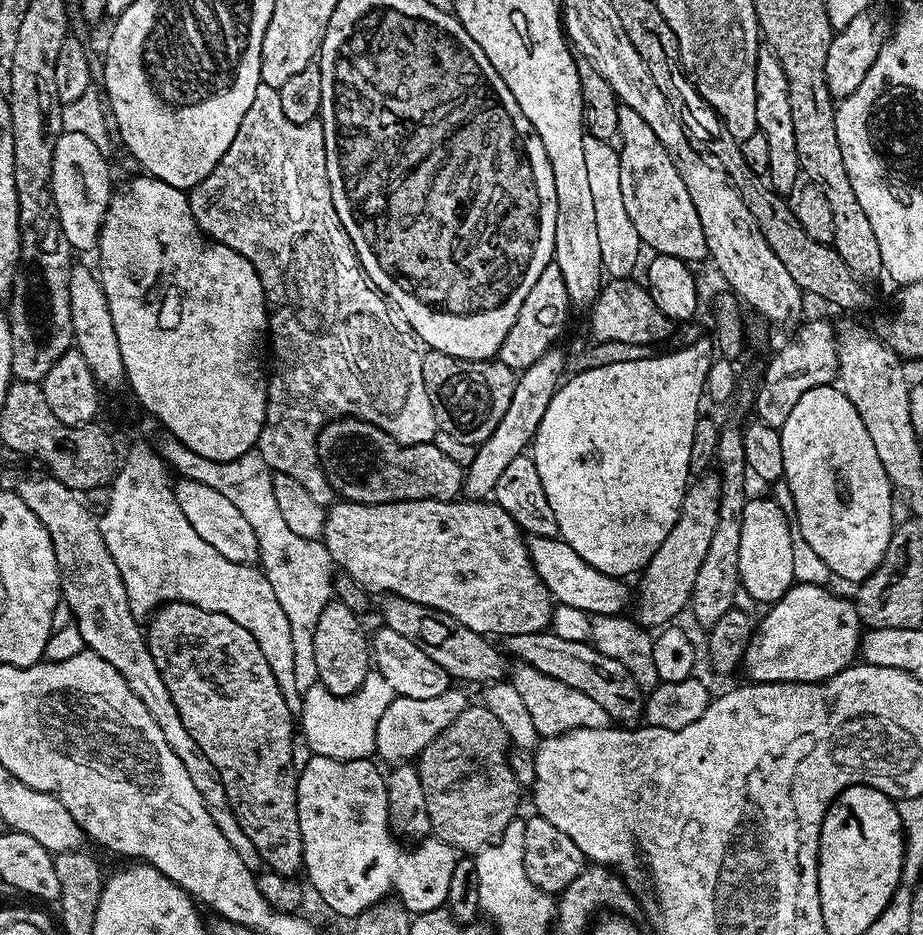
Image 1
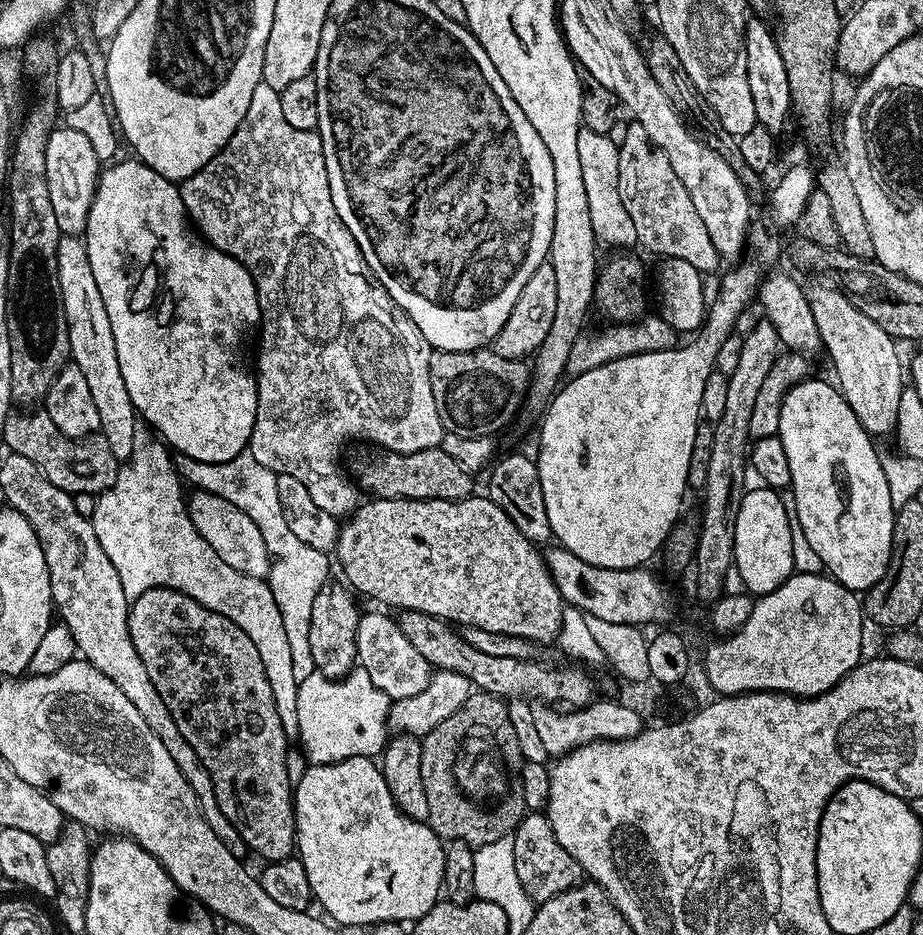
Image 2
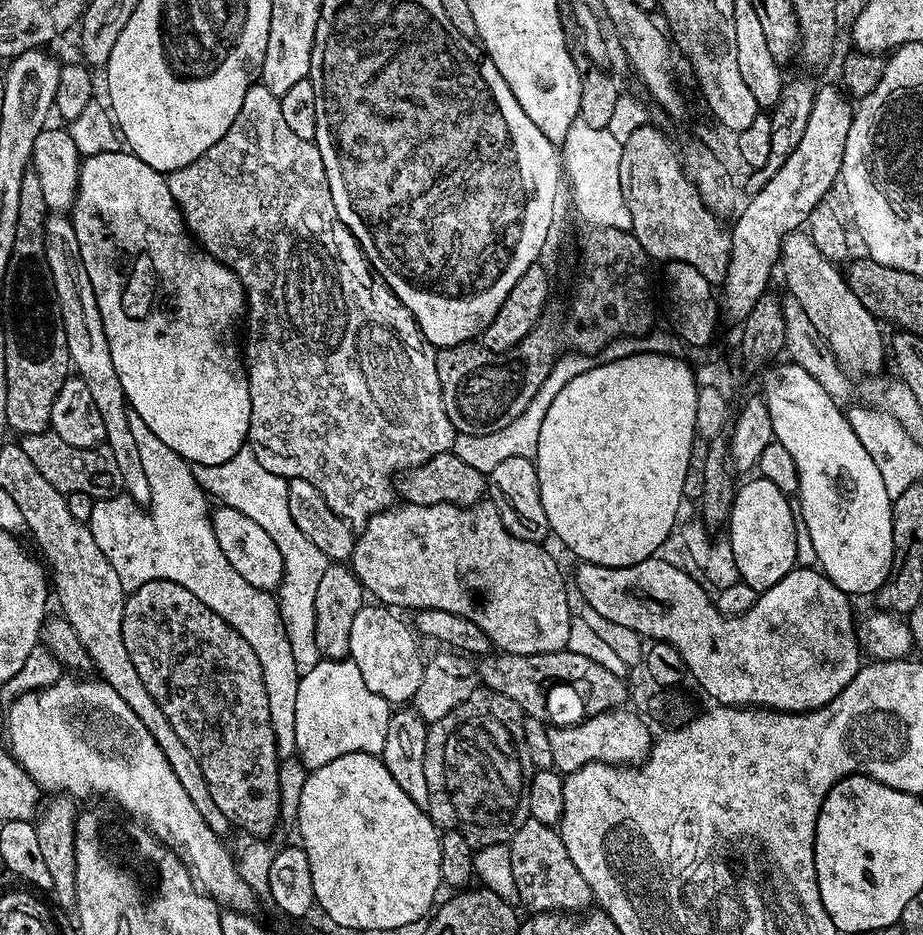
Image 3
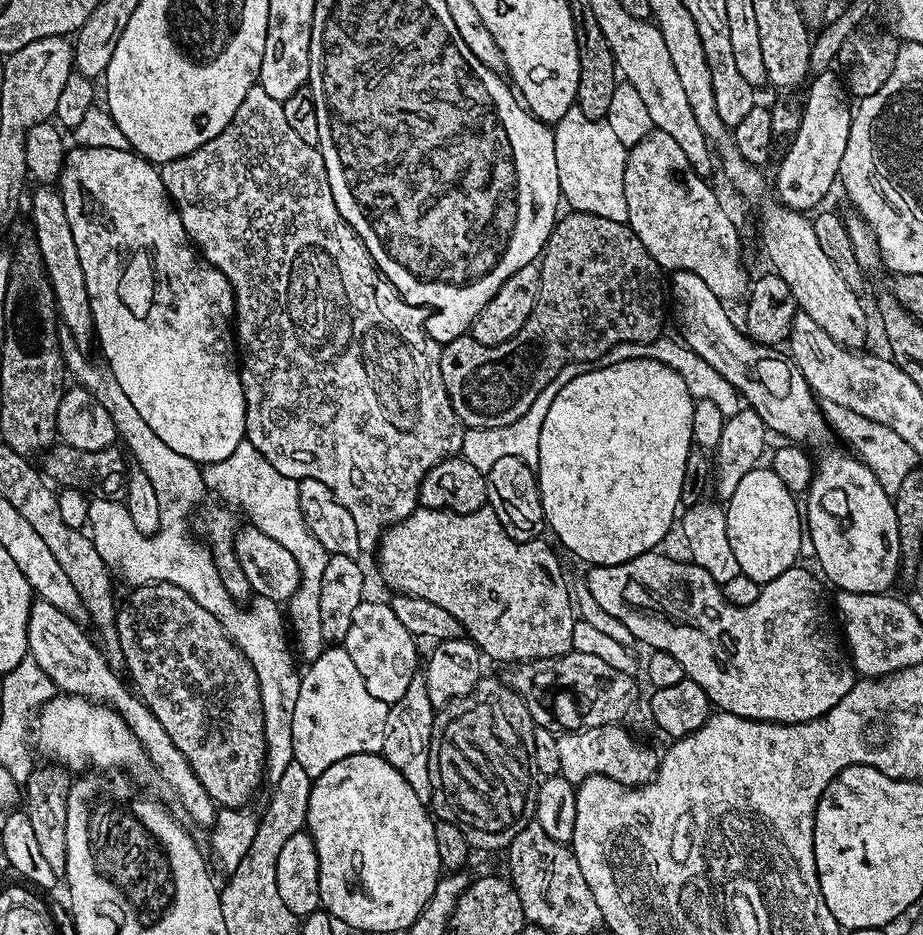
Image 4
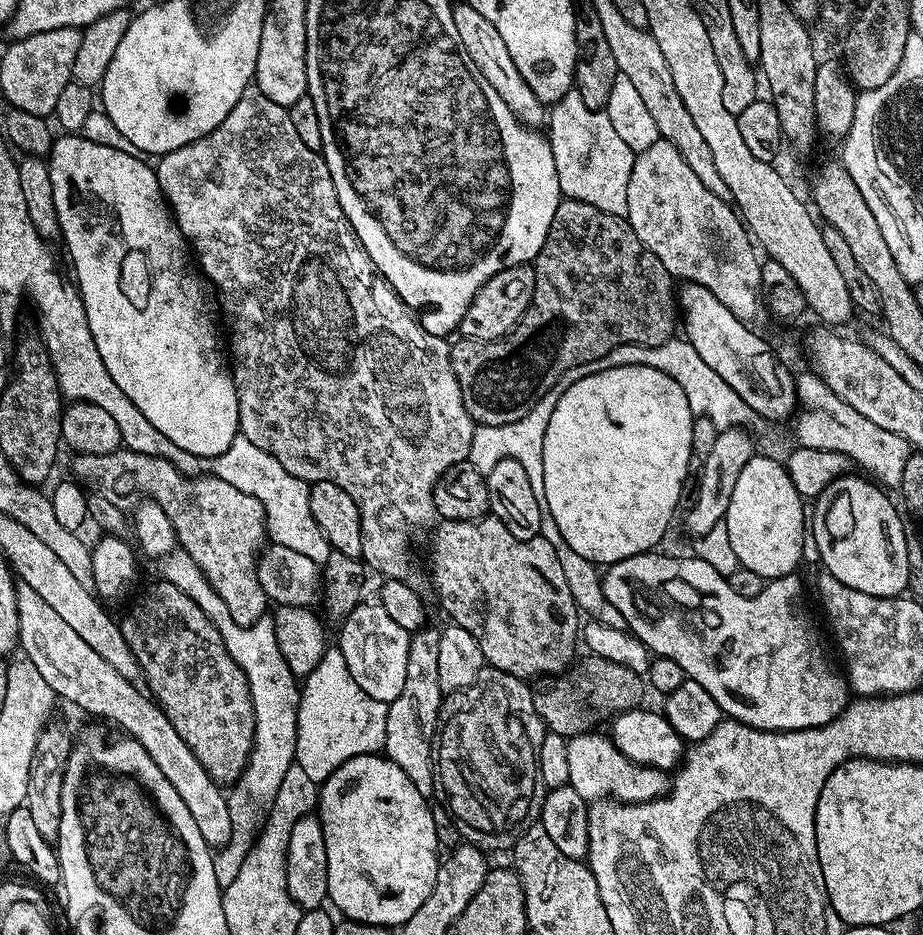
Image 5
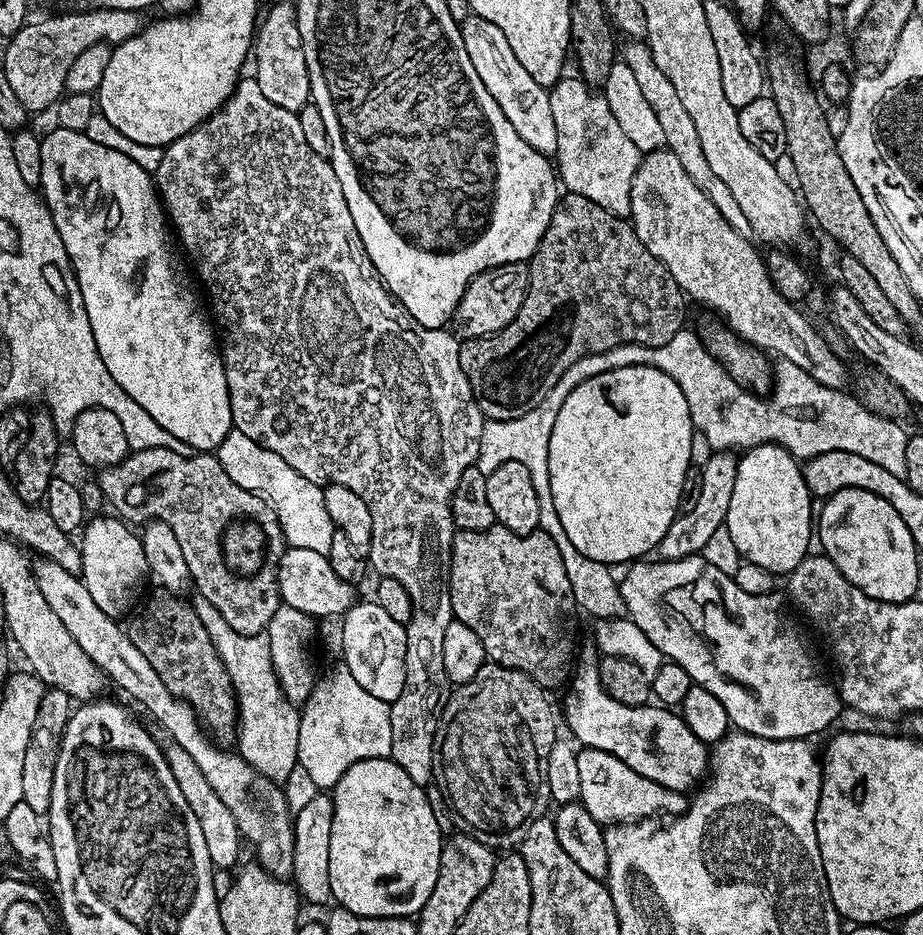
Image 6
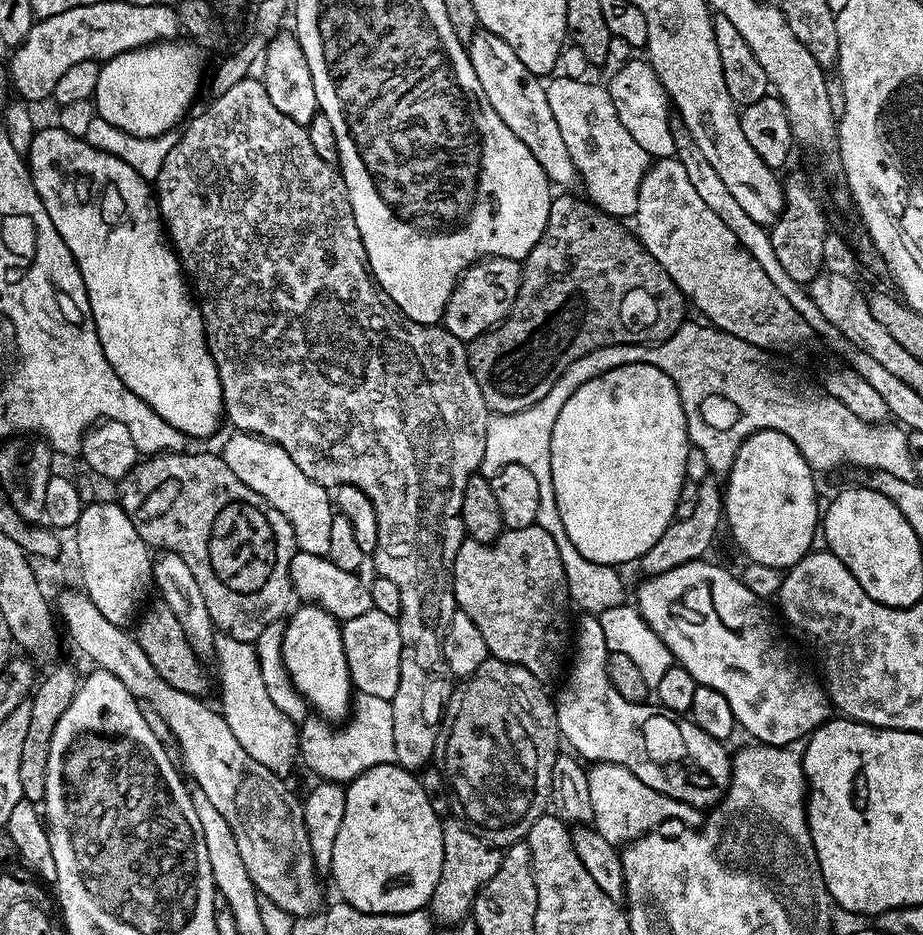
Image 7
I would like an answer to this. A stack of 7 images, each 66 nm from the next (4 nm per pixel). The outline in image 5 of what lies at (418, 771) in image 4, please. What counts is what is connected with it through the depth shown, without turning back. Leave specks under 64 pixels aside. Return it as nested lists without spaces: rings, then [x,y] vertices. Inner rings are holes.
[[[425,626],[420,631],[411,633],[410,654],[406,662],[406,686],[402,694],[388,705],[386,718],[386,742],[383,751],[388,759],[402,766],[402,774],[418,786],[425,798],[433,795],[432,769],[434,767],[434,737],[438,732],[442,693],[438,682],[438,642],[440,632]]]

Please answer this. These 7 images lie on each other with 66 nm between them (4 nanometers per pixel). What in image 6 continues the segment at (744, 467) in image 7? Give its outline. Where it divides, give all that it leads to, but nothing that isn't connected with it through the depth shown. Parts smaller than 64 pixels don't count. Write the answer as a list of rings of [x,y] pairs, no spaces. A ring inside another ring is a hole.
[[[759,444],[756,448],[747,449],[738,459],[738,478],[734,478],[734,495],[730,498],[730,510],[724,519],[726,533],[732,539],[732,544],[736,547],[736,552],[747,563],[754,566],[762,566],[762,570],[770,570],[773,574],[787,574],[793,572],[801,562],[808,557],[811,544],[814,544],[814,497],[810,489],[807,488],[806,478],[801,461],[789,454],[780,444]]]

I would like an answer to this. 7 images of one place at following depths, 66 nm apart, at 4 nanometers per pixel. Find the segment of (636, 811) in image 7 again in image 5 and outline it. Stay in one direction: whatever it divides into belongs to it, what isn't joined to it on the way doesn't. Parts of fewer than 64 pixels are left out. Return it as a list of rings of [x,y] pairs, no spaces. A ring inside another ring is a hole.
[[[599,731],[579,732],[577,736],[567,737],[566,763],[570,769],[568,784],[587,802],[597,800],[618,800],[622,804],[641,804],[658,800],[670,792],[670,776],[667,771],[647,768],[636,764],[607,736],[599,736]]]

